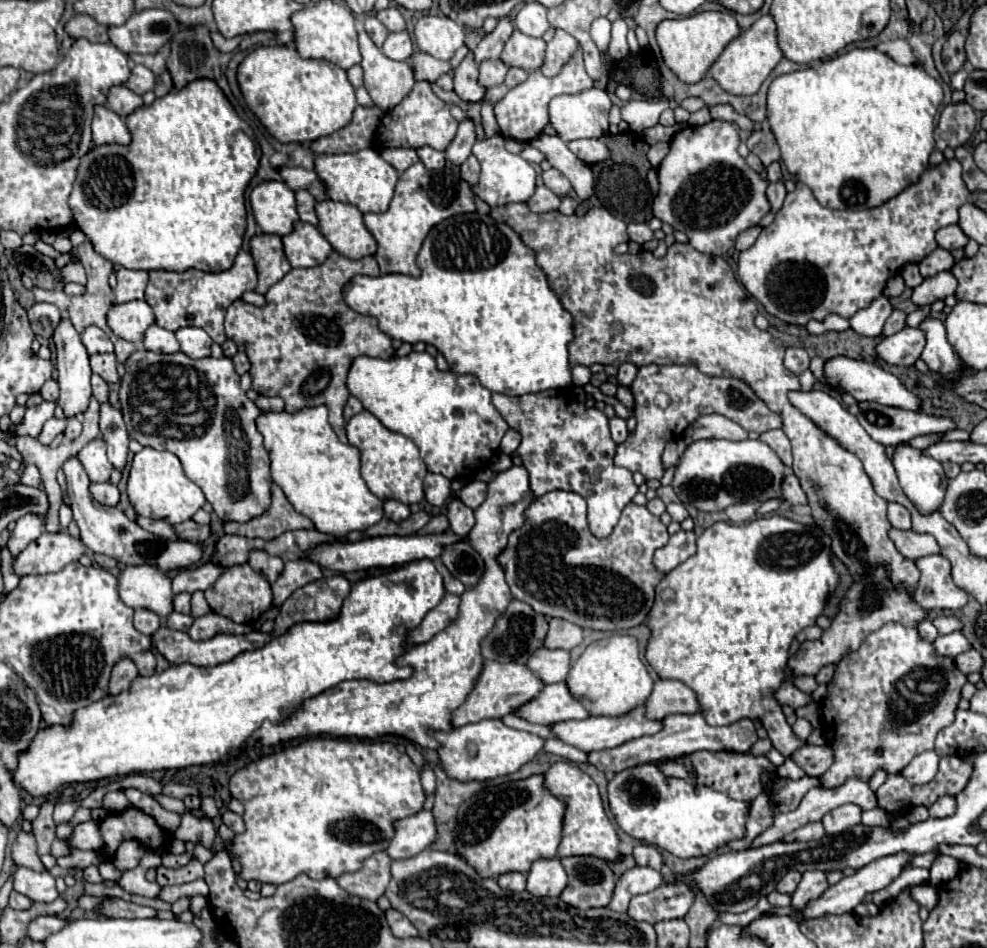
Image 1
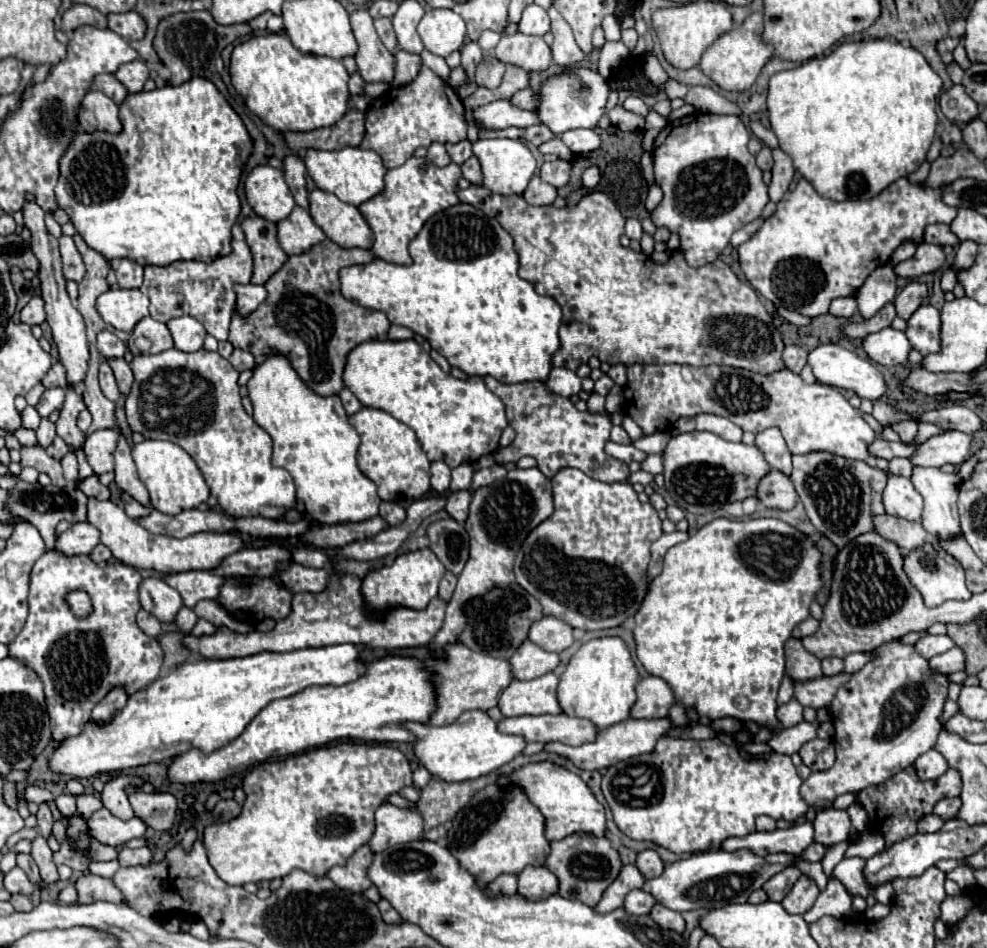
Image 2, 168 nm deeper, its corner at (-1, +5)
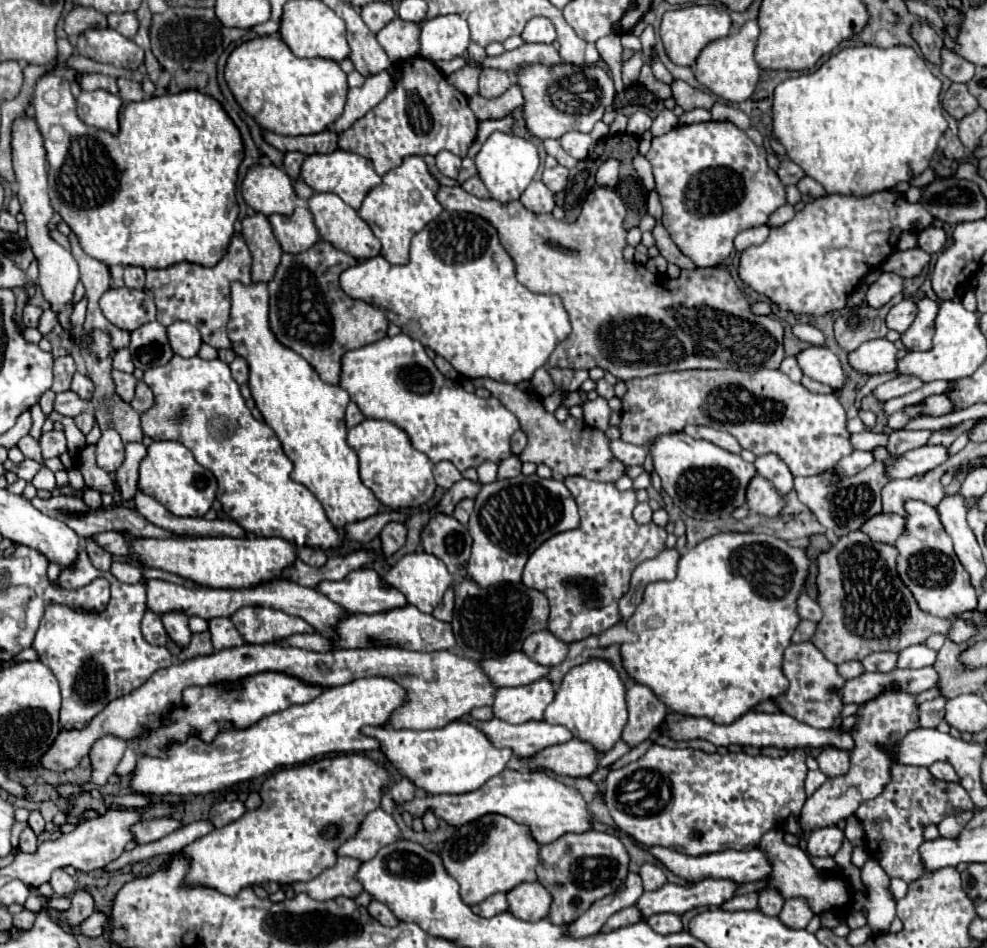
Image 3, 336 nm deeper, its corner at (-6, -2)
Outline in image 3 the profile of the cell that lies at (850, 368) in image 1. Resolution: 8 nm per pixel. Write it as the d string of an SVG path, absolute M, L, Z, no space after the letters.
M808 347L796 355L798 365L804 375L830 385L832 389L842 389L846 385L846 373L840 359L826 347Z

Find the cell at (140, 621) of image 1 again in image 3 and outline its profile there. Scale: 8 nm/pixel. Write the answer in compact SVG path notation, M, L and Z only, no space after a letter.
M146 611L144 619L142 619L142 635L150 645L166 645L166 631L164 625L160 621L160 615L156 615L154 611Z

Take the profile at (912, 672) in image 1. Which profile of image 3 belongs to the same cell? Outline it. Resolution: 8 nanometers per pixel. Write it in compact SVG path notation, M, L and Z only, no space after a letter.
M886 689L876 699L870 699L866 705L860 705L856 717L858 721L852 727L854 747L852 751L848 751L850 769L842 777L826 779L826 783L806 799L800 813L800 827L804 831L836 825L840 819L854 815L860 803L880 795L880 791L884 791L884 787L888 785L888 779L892 779L892 763L896 763L894 749L902 743L908 731L920 727L916 695L908 691Z

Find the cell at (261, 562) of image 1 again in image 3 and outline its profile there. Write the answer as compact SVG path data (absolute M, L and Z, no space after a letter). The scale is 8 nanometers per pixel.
M356 569L342 581L324 581L316 591L348 613L380 613L406 605L406 597L400 591L380 587L380 577L372 569Z

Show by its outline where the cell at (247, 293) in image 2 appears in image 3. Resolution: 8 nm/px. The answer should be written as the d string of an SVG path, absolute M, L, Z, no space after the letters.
M232 283L228 337L236 355L244 357L250 365L248 385L256 407L278 435L288 459L294 461L292 479L310 489L336 529L380 513L382 503L360 481L358 455L346 441L348 427L344 423L344 411L350 397L342 387L320 381L304 357L276 341L268 325L266 283L252 283L248 287Z

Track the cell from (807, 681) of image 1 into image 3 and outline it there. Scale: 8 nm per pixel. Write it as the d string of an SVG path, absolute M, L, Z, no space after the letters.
M810 641L790 645L784 651L784 675L790 681L790 687L784 695L776 697L774 701L778 707L792 715L794 719L800 719L800 723L808 723L810 727L832 727L840 715L842 701L832 689L838 689L844 685L844 679L838 675L836 665L830 663Z

